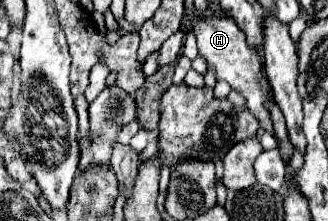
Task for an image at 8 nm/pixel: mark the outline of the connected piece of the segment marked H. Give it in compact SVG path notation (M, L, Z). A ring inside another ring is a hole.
M195 18L193 32L197 36L199 54L205 56L209 66L215 66L217 80L225 80L231 84L233 90L243 92L243 96L247 98L249 110L259 118L261 128L271 134L273 124L269 120L269 110L265 104L273 100L273 92L271 92L269 80L265 78L265 64L263 64L261 52L247 44L245 34L241 34L241 28L233 22L233 18Z

